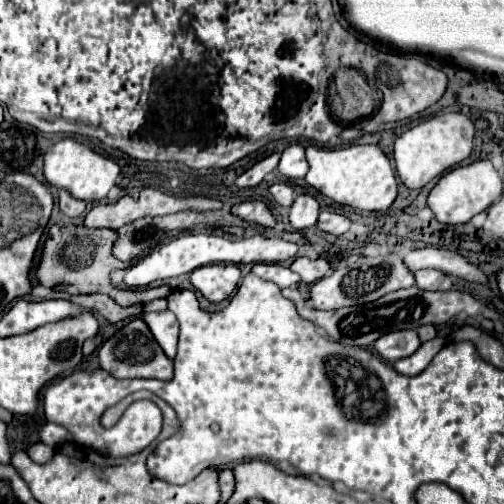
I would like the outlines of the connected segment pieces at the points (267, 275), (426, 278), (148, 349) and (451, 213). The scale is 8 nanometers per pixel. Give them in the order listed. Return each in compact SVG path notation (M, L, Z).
M255 264L253 266L253 272L263 278L263 280L269 280L269 282L275 282L279 288L289 288L289 286L295 286L301 278L299 274L295 274L293 270L281 266L281 264Z
M417 270L415 272L417 286L423 290L451 290L453 278L441 270Z
M131 320L121 330L117 330L97 352L99 364L105 372L119 380L131 378L157 378L157 380L171 380L173 378L173 360L165 356L161 346L155 342L149 328L145 328L143 320Z
M477 160L467 166L459 166L439 178L427 196L427 206L433 210L435 218L443 224L465 224L475 214L489 208L491 202L499 198L503 190L503 180L489 160Z

